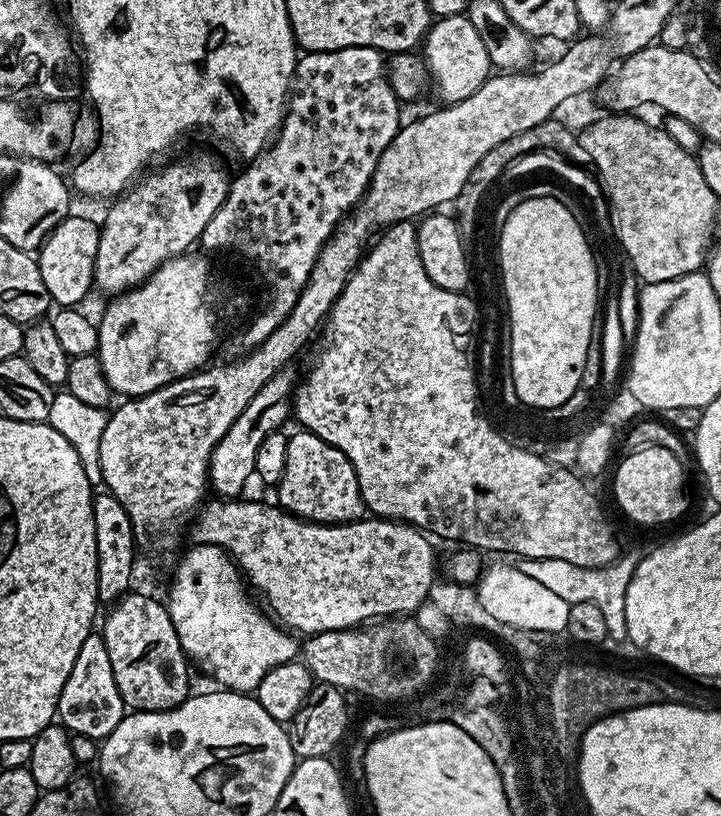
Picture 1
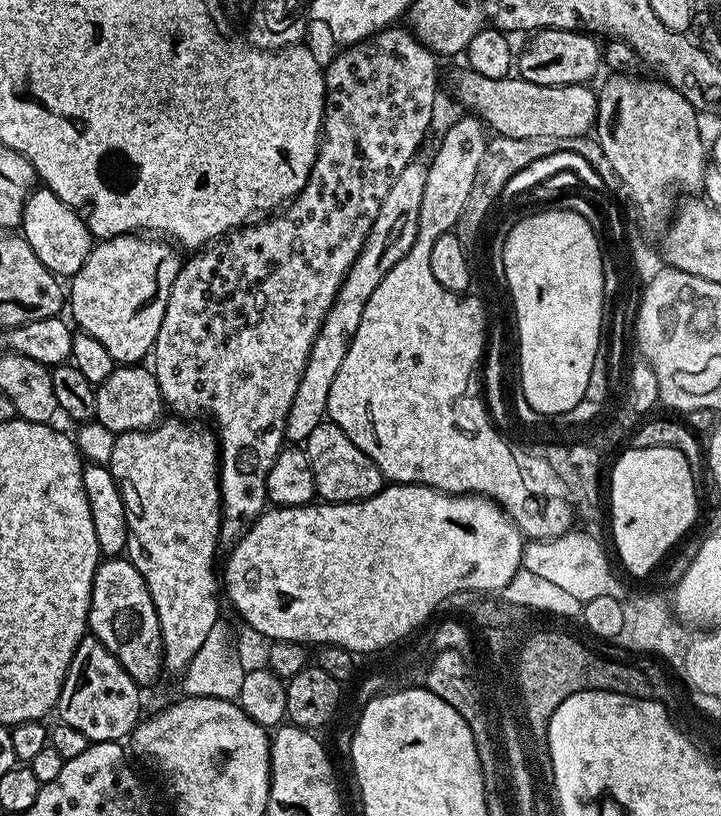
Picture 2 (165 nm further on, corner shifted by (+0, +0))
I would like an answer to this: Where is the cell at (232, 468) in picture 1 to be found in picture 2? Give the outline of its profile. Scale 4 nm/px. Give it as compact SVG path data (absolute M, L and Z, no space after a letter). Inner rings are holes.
M417 158L394 178L394 185L386 194L378 216L371 226L370 234L359 252L358 258L352 263L350 270L340 284L336 300L314 338L314 346L310 350L310 358L306 370L302 374L302 382L296 391L294 402L288 411L286 432L289 437L297 436L300 442L307 441L308 435L314 431L328 415L328 399L334 377L342 366L342 361L348 353L352 336L361 324L366 302L378 288L378 283L393 269L410 250L418 232L418 218L421 216L422 198L426 190L428 164Z

